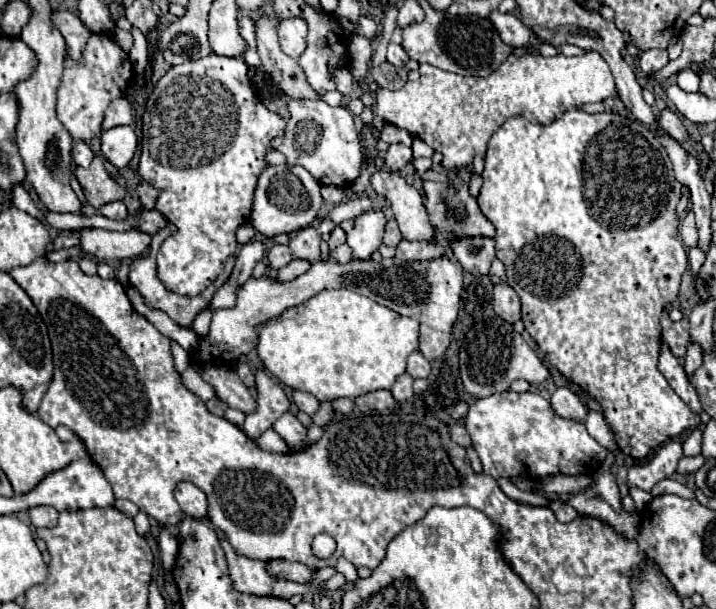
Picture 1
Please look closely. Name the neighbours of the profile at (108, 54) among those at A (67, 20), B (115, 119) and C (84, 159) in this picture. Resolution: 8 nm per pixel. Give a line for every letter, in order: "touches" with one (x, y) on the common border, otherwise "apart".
A: touches (81, 51)
B: touches (106, 108)
C: touches (82, 140)

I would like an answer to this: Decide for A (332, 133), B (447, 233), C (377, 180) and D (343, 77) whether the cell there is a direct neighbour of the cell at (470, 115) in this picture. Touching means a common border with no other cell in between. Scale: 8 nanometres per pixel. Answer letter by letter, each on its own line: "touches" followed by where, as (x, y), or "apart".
A: apart
B: touches (459, 168)
C: apart
D: apart

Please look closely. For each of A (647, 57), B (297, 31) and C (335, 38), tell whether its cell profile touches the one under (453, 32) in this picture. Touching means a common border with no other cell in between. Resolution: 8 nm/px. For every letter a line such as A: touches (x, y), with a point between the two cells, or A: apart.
A: apart
B: apart
C: apart

